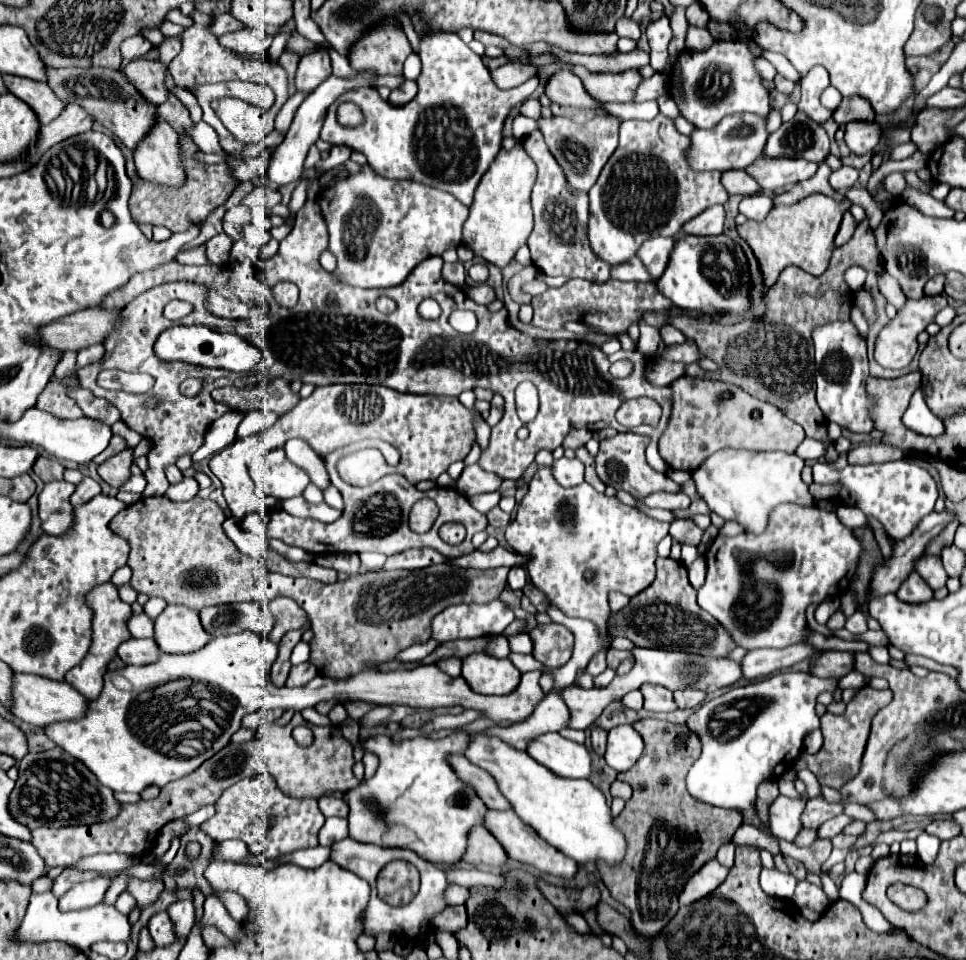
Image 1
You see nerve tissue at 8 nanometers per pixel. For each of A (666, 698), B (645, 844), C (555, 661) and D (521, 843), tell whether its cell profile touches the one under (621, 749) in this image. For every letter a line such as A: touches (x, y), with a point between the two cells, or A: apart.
A: apart
B: touches (642, 750)
C: apart
D: apart

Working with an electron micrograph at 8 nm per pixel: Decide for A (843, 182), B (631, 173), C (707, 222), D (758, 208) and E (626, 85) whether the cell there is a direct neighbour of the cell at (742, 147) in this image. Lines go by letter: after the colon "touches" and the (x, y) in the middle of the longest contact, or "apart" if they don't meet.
A: apart
B: touches (691, 166)
C: apart
D: apart
E: apart

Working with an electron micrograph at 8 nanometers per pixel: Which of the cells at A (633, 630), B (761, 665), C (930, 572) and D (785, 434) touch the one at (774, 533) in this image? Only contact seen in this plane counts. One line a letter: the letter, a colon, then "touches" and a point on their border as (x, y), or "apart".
A: touches (715, 619)
B: touches (785, 647)
C: apart
D: apart

